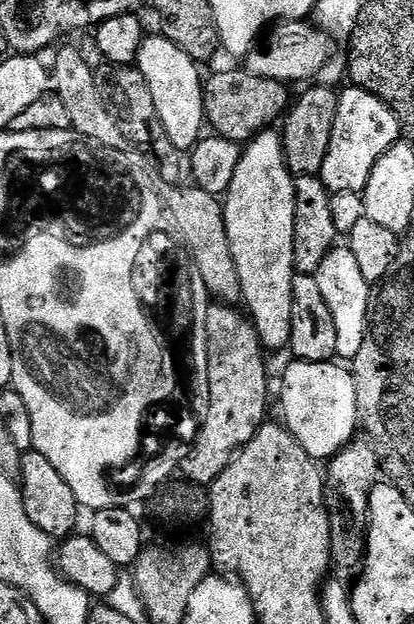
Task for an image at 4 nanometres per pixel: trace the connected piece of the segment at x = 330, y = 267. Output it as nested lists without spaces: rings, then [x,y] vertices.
[[[334,246],[327,254],[327,258],[323,258],[316,277],[319,282],[319,290],[327,302],[327,310],[331,310],[331,318],[335,318],[337,356],[342,361],[351,362],[367,343],[371,283],[363,278],[355,254],[351,254],[348,246]]]

